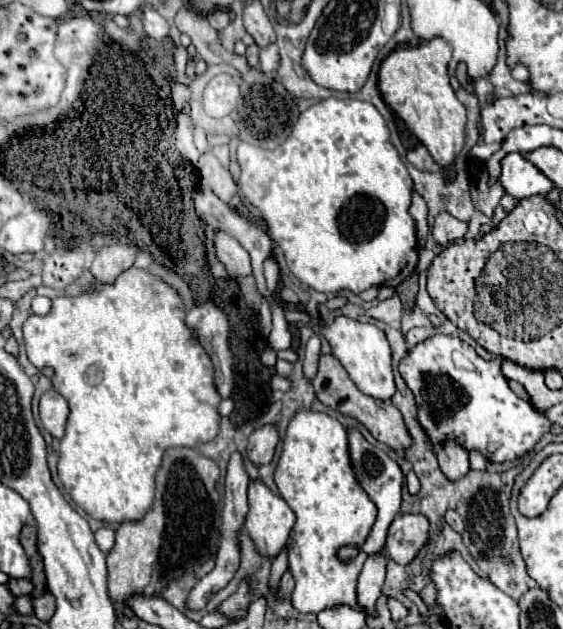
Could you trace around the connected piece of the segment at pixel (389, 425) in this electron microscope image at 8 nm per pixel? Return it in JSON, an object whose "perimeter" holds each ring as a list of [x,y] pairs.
{"perimeter":[[[323,355],[319,357],[319,371],[313,379],[313,389],[315,389],[315,395],[317,399],[331,407],[333,411],[345,415],[345,417],[353,417],[357,419],[365,429],[369,429],[369,433],[389,445],[391,449],[405,449],[409,447],[409,433],[405,433],[405,423],[403,423],[403,417],[401,413],[393,407],[391,401],[381,401],[381,399],[375,399],[375,397],[369,397],[365,393],[361,393],[357,389],[357,385],[351,381],[351,377],[347,375],[347,371],[343,369],[343,365],[333,357],[333,355]]]}

